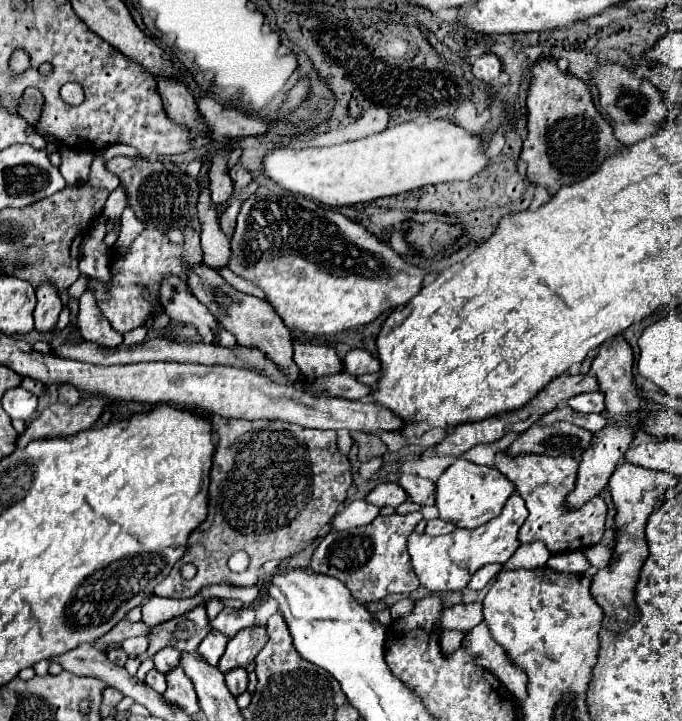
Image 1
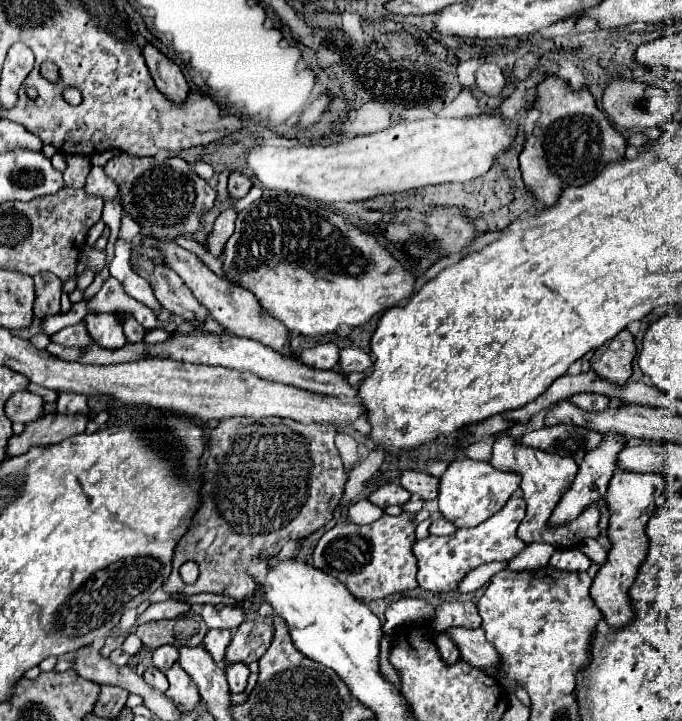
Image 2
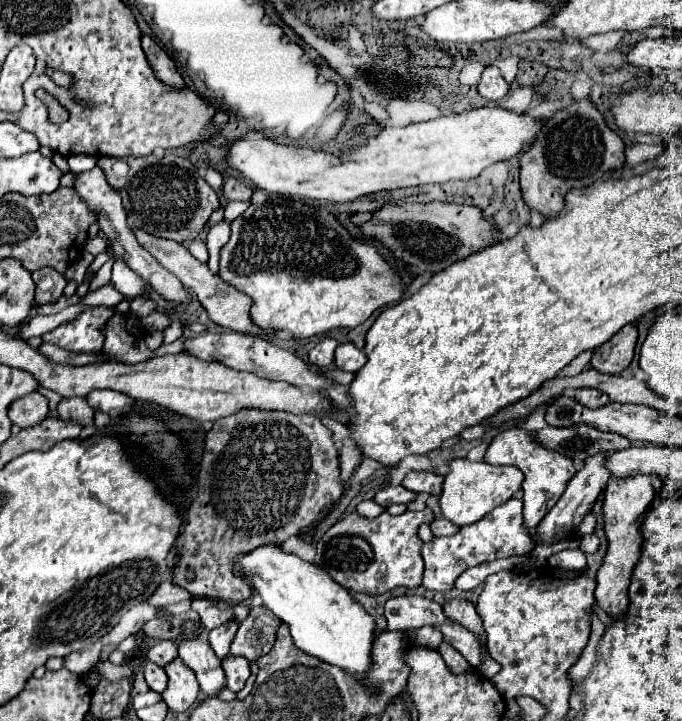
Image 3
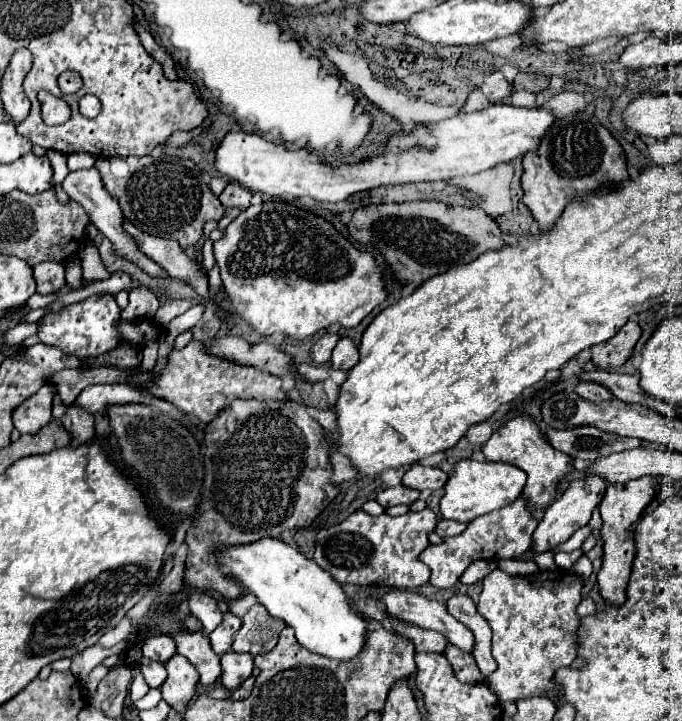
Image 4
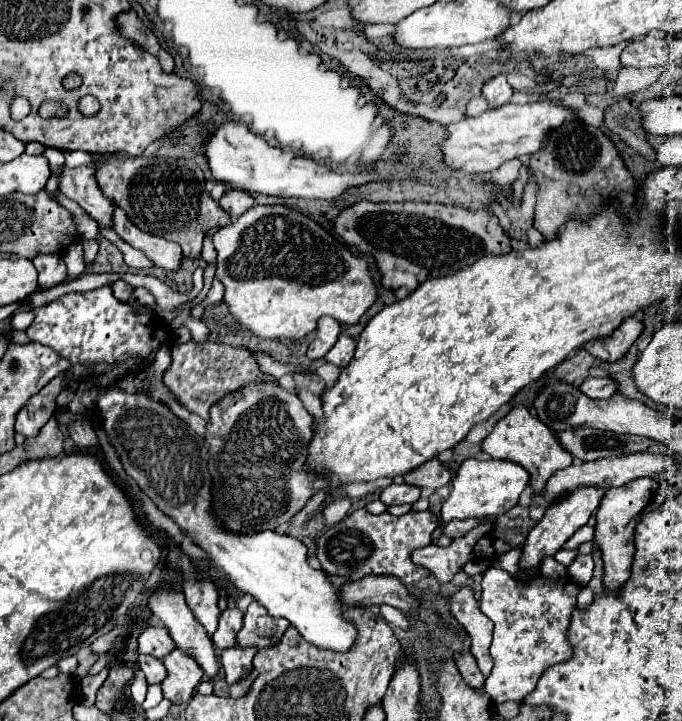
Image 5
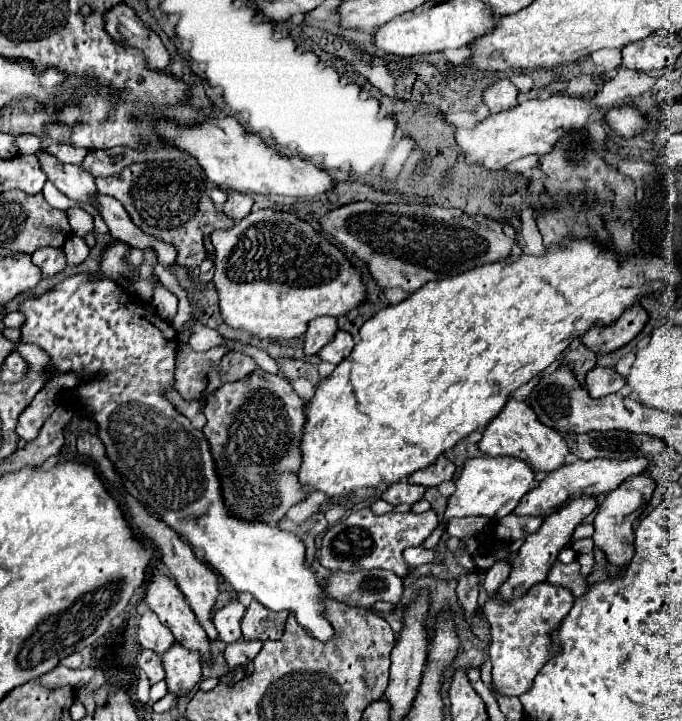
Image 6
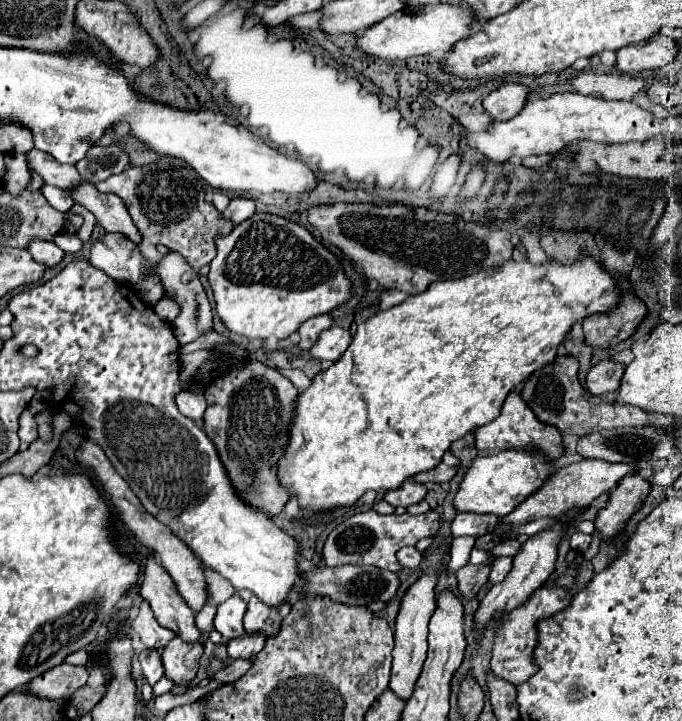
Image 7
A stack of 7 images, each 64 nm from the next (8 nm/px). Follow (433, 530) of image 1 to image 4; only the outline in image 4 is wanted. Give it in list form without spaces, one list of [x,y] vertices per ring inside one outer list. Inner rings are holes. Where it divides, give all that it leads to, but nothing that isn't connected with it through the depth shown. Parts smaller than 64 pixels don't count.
[[[440,520],[438,526],[436,526],[436,534],[446,538],[446,536],[458,536],[460,532],[464,532],[468,524],[460,524],[460,522],[454,522],[454,520]]]

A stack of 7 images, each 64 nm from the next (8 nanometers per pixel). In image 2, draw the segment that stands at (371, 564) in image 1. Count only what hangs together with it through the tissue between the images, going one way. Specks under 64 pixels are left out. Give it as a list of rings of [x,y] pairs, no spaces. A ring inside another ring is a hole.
[[[426,510],[416,514],[402,512],[400,516],[384,514],[372,524],[358,526],[354,522],[338,522],[328,530],[314,548],[314,566],[326,574],[338,578],[358,600],[378,600],[394,592],[414,590],[416,582],[416,556],[412,544],[416,542],[416,526],[430,518]]]

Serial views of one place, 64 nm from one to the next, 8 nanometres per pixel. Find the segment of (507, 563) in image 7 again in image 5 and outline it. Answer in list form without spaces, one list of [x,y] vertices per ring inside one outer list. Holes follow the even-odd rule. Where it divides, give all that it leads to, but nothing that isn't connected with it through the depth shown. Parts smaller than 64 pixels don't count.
[[[490,566],[484,572],[480,610],[494,622],[494,640],[490,646],[494,668],[484,684],[484,690],[492,700],[496,700],[496,704],[502,704],[504,700],[520,702],[536,688],[544,668],[572,656],[572,648],[566,640],[566,628],[576,606],[576,594],[578,584],[570,578],[551,582],[539,576],[525,583],[516,582],[498,566]]]

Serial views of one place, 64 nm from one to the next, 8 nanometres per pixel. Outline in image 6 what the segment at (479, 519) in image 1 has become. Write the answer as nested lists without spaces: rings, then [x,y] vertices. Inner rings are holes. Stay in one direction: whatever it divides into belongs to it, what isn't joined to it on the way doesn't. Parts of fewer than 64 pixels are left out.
[[[480,456],[472,458],[464,464],[460,478],[456,480],[456,490],[448,498],[448,508],[444,520],[462,518],[462,516],[488,516],[488,518],[504,518],[508,516],[518,502],[532,490],[536,484],[536,472],[530,464],[514,456]]]

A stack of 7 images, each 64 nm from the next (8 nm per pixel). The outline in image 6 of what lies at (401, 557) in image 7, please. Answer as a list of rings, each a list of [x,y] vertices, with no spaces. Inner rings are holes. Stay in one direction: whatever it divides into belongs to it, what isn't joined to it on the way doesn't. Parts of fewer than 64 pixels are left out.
[[[406,548],[406,550],[404,550],[404,560],[408,562],[410,568],[418,568],[418,566],[422,566],[422,564],[426,564],[426,562],[434,562],[434,560],[438,560],[438,558],[440,558],[440,556],[438,556],[436,552],[424,550],[424,548]]]

